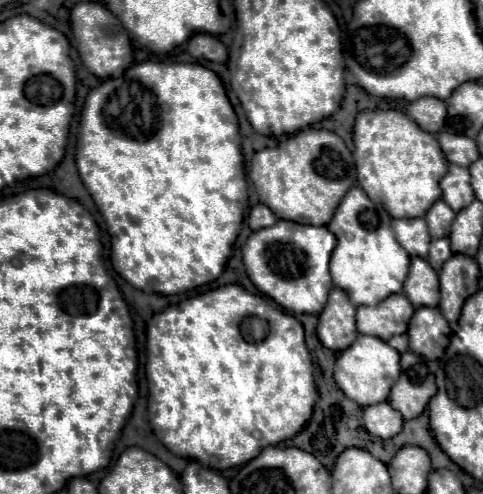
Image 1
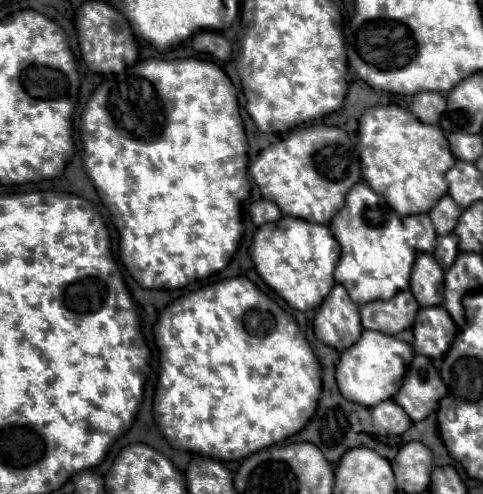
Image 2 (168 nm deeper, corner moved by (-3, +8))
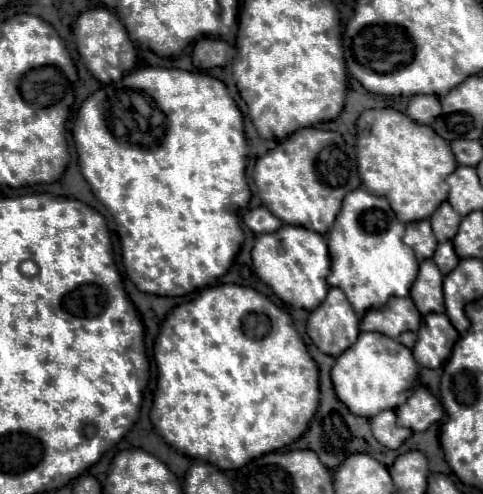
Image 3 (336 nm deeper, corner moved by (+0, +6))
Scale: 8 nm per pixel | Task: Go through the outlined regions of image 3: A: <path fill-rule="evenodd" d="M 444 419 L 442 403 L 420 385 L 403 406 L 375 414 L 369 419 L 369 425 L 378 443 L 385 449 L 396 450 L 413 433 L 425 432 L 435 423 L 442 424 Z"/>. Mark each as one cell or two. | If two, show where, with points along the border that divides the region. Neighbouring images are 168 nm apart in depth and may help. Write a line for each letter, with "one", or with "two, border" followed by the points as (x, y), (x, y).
A: two, border (395, 410), (398, 423), (407, 426), (413, 432)

